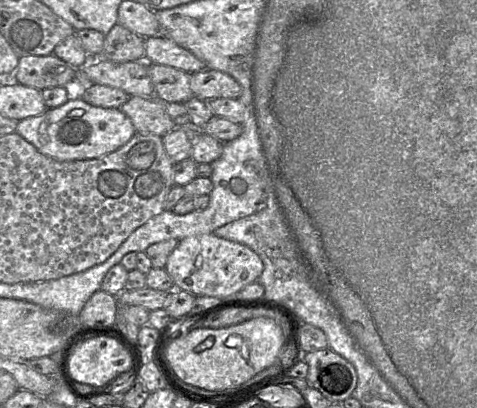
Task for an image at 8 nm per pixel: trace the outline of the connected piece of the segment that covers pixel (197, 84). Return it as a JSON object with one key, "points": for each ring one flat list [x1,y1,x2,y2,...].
{"points":[[206,68,191,74,190,87,194,97,203,101,215,98,239,98,242,88,229,74]]}

